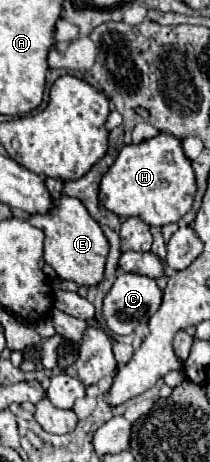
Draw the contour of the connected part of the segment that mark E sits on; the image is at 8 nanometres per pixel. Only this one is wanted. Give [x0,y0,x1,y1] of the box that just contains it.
[26,197,108,287]

